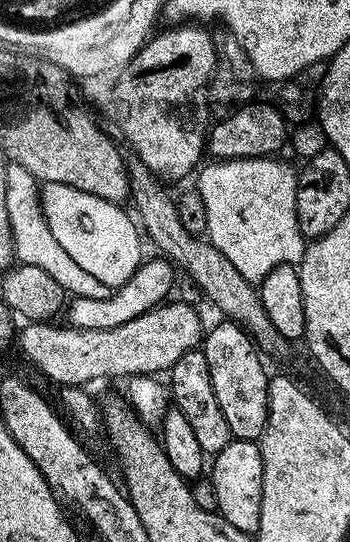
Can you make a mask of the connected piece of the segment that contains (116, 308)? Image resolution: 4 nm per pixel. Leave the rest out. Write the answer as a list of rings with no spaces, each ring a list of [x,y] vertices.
[[[164,257],[153,258],[147,258],[140,263],[136,273],[124,285],[115,288],[108,298],[73,296],[67,302],[64,313],[67,324],[76,328],[88,329],[116,328],[138,316],[142,316],[144,312],[150,311],[167,300],[169,298],[168,293],[174,285],[174,271],[176,272],[176,269],[172,262]]]

